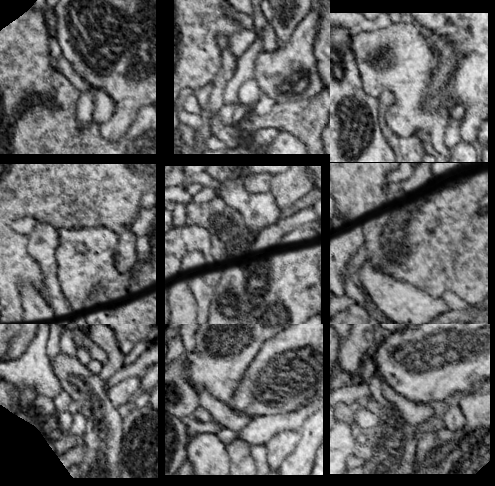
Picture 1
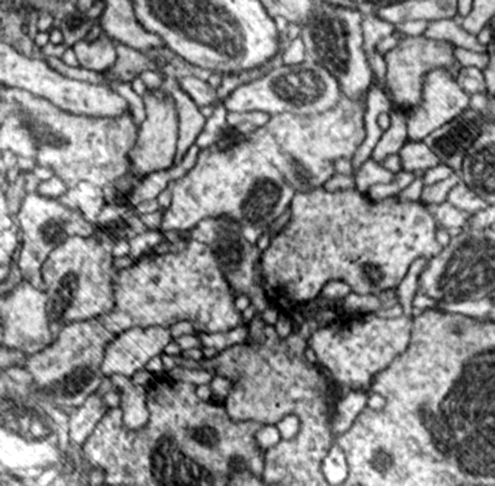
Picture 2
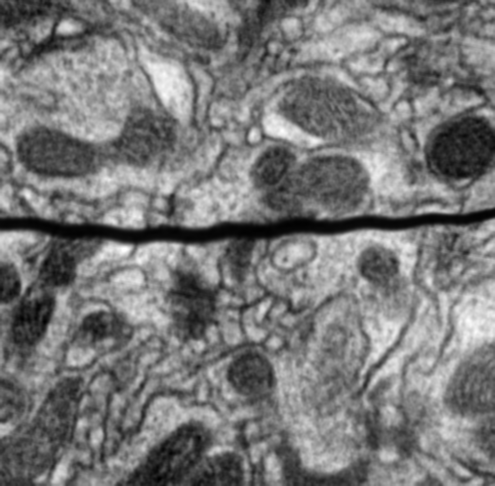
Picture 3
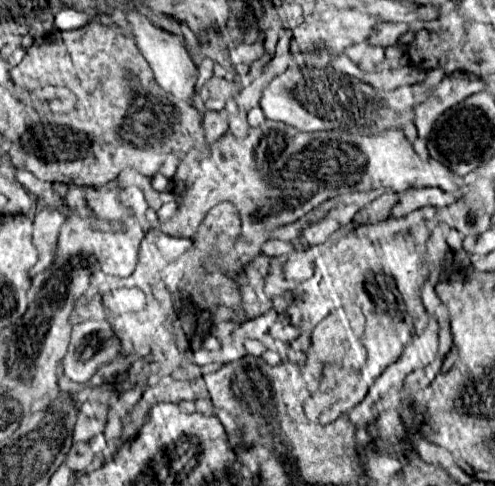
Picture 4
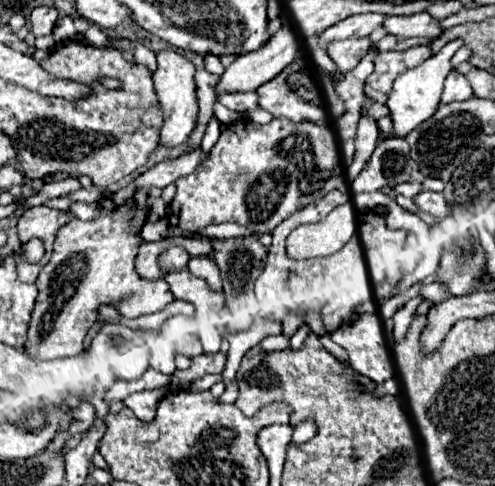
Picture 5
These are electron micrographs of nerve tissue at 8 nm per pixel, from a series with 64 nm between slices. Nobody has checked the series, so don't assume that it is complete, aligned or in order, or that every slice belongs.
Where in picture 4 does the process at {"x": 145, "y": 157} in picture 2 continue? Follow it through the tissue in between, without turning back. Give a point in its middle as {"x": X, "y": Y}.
{"x": 176, "y": 72}

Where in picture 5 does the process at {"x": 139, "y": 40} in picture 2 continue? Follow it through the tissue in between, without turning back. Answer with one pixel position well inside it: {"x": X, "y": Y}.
{"x": 95, "y": 1}

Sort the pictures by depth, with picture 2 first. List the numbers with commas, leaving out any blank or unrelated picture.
2, 5, 1, 3, 4

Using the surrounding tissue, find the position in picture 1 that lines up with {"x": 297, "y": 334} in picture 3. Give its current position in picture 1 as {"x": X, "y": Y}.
{"x": 136, "y": 217}

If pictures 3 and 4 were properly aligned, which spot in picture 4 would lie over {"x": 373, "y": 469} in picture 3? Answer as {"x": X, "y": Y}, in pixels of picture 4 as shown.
{"x": 373, "y": 477}

